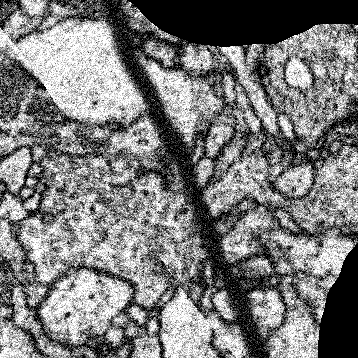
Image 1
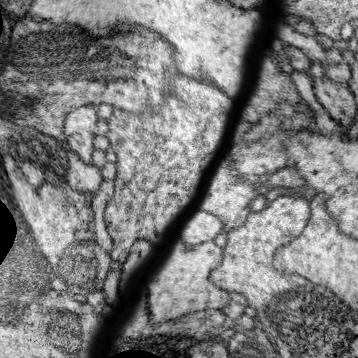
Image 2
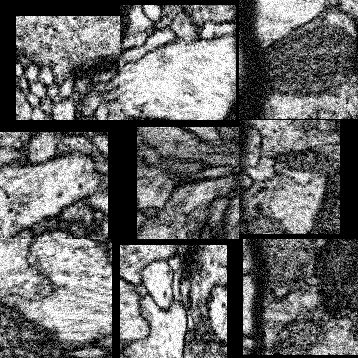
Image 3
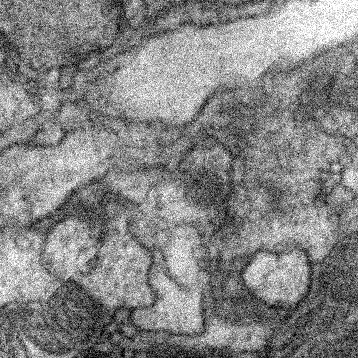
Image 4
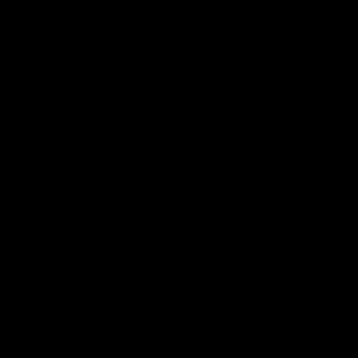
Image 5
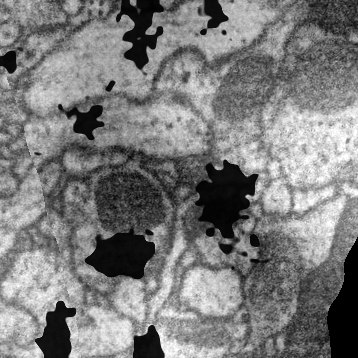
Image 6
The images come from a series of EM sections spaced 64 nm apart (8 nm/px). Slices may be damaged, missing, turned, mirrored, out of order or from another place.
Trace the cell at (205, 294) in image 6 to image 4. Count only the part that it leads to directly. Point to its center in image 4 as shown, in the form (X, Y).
(282, 281)

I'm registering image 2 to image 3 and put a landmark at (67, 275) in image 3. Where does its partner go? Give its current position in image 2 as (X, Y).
(265, 243)

